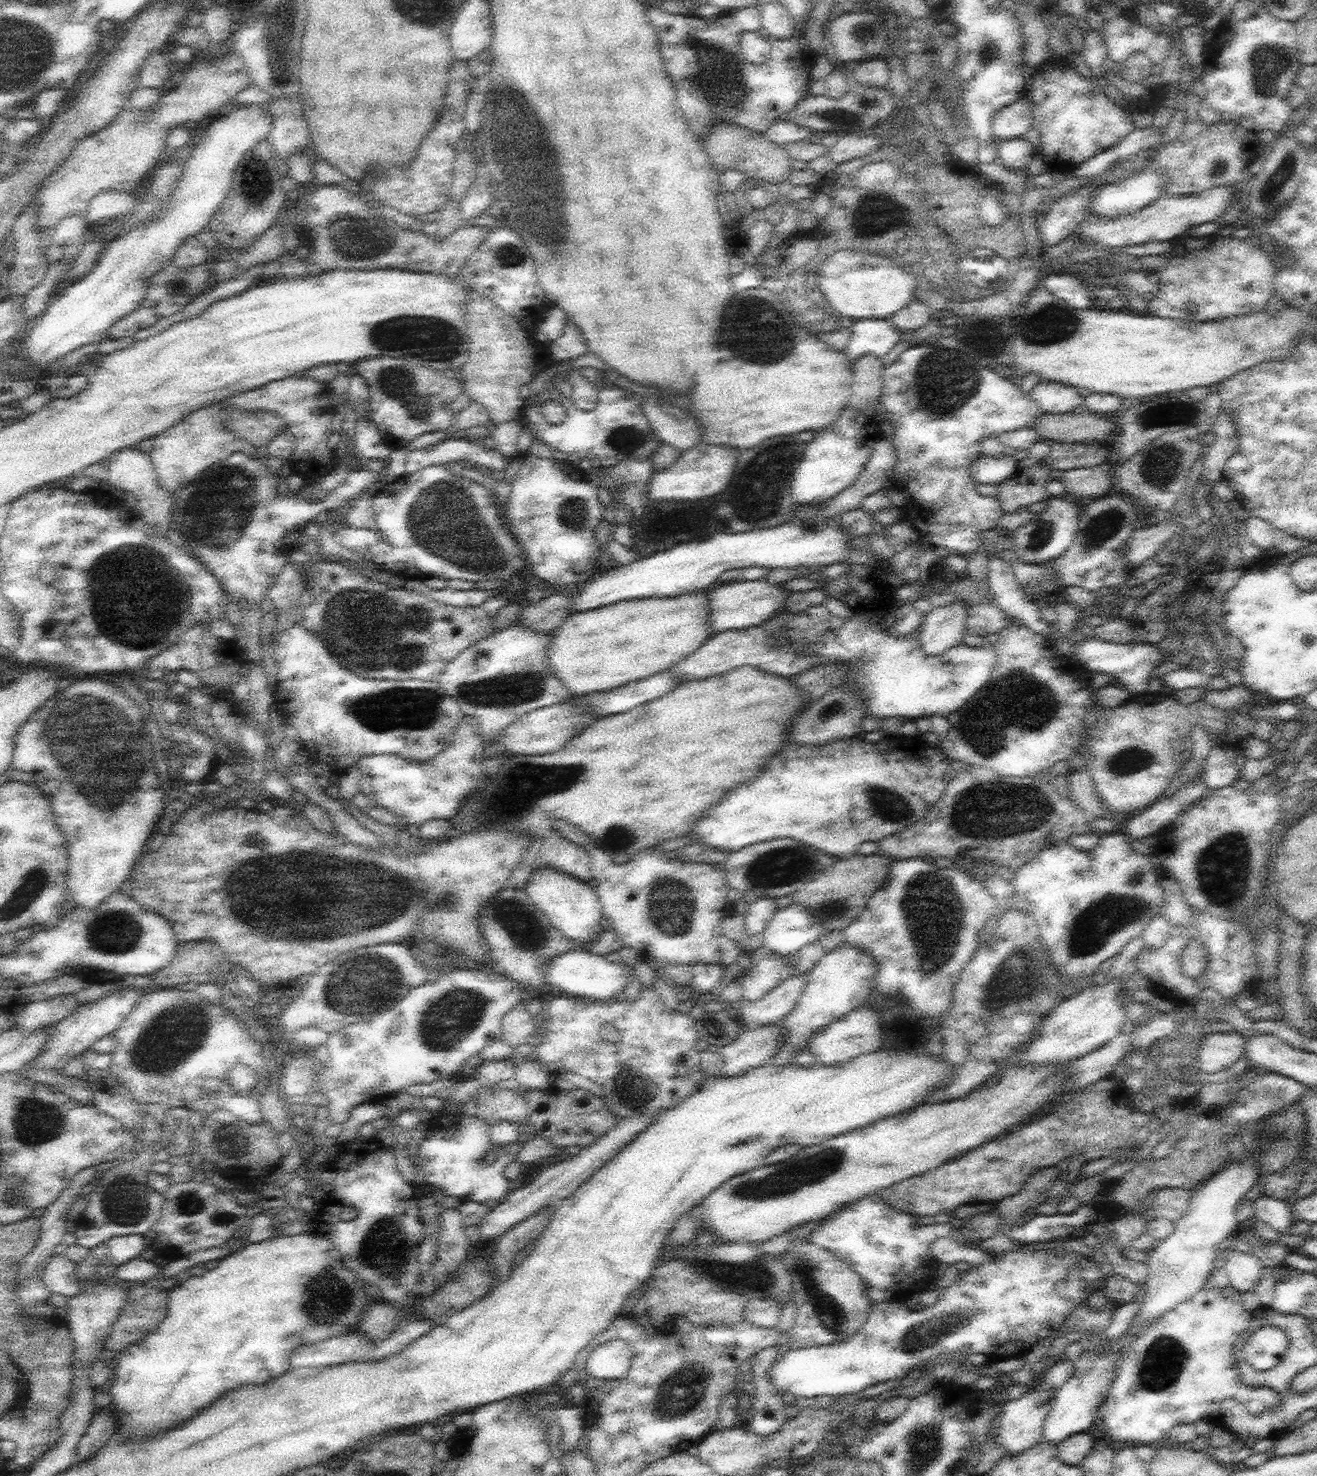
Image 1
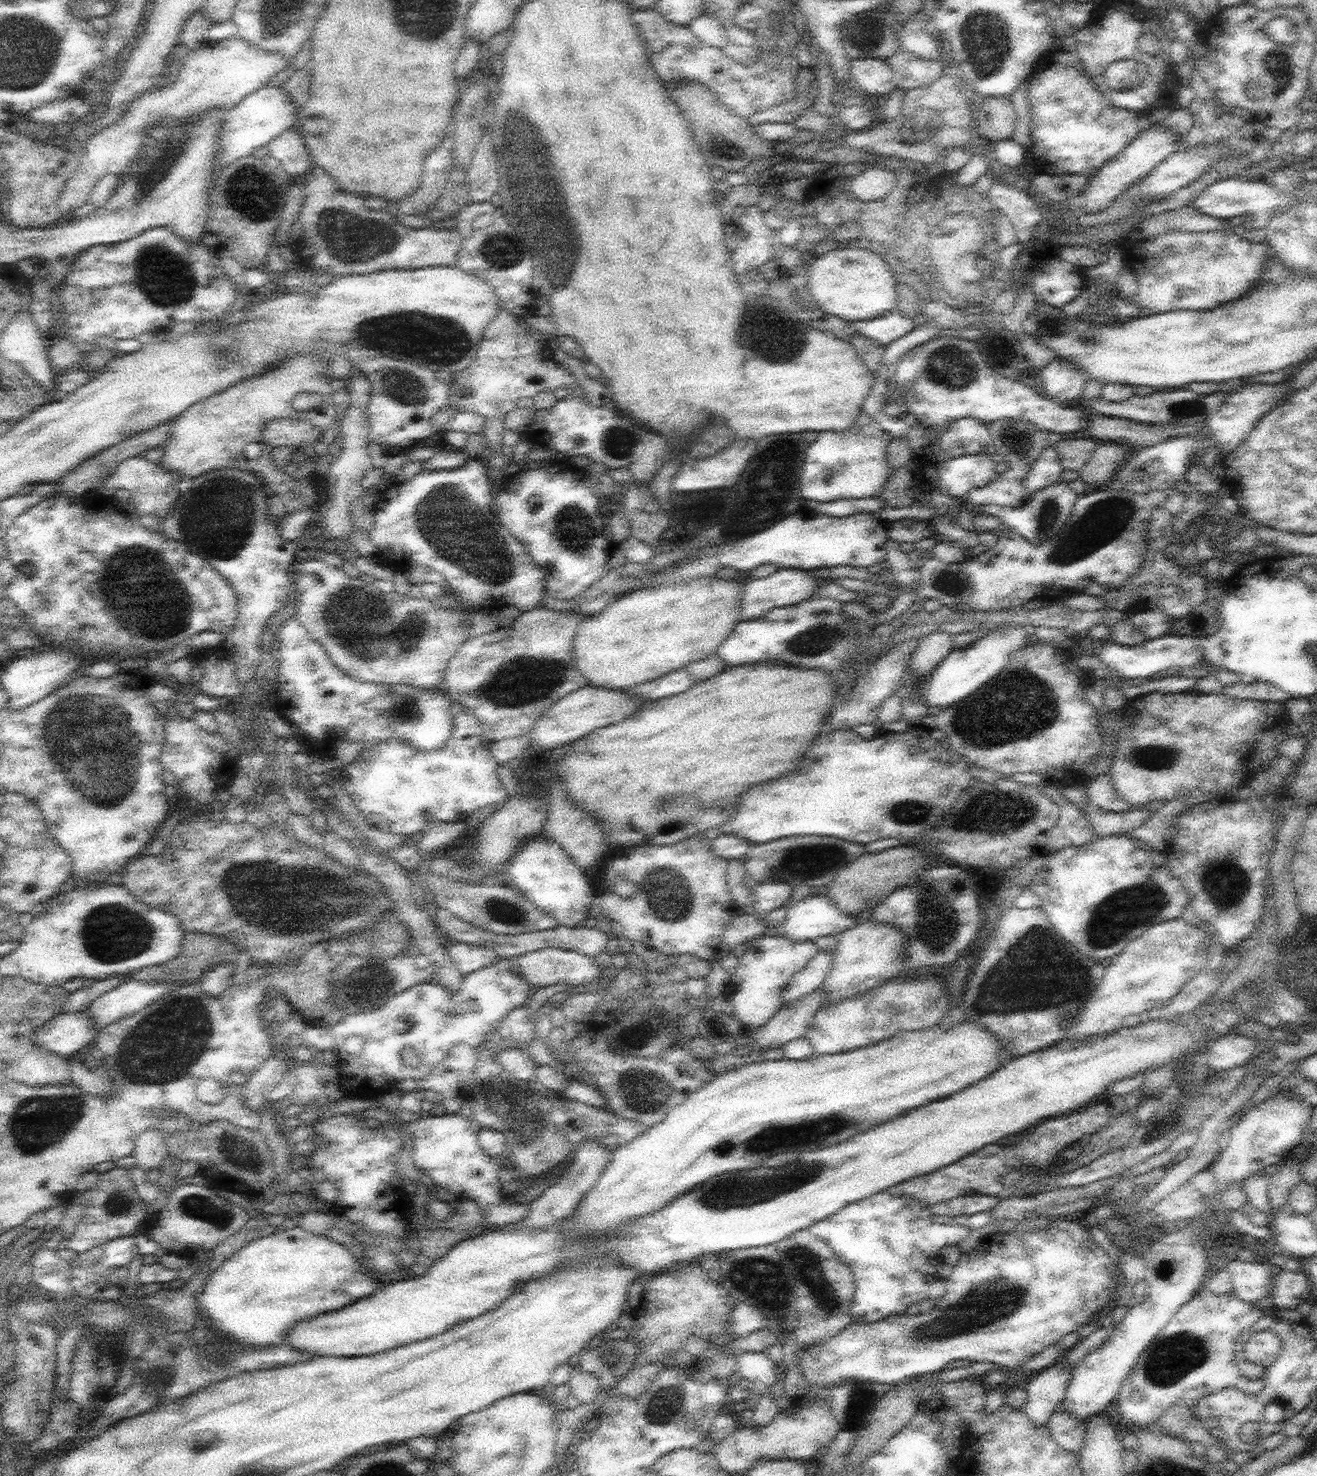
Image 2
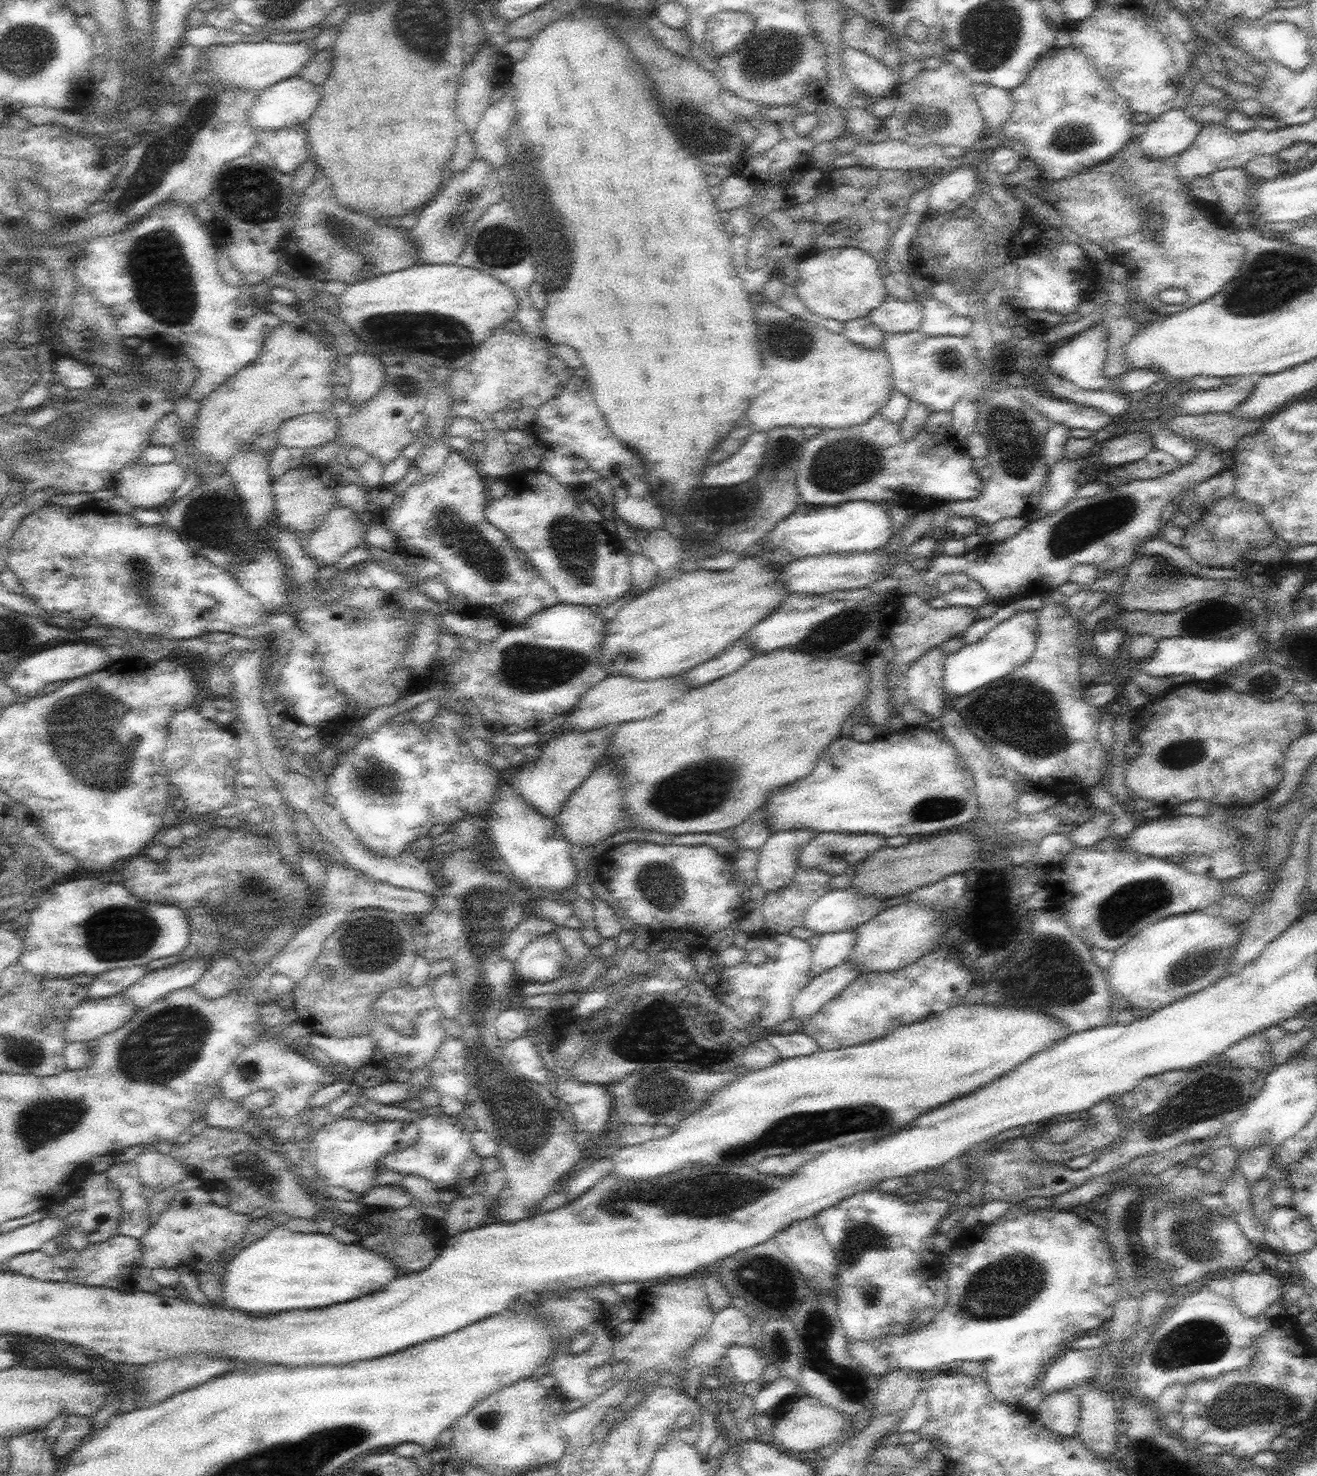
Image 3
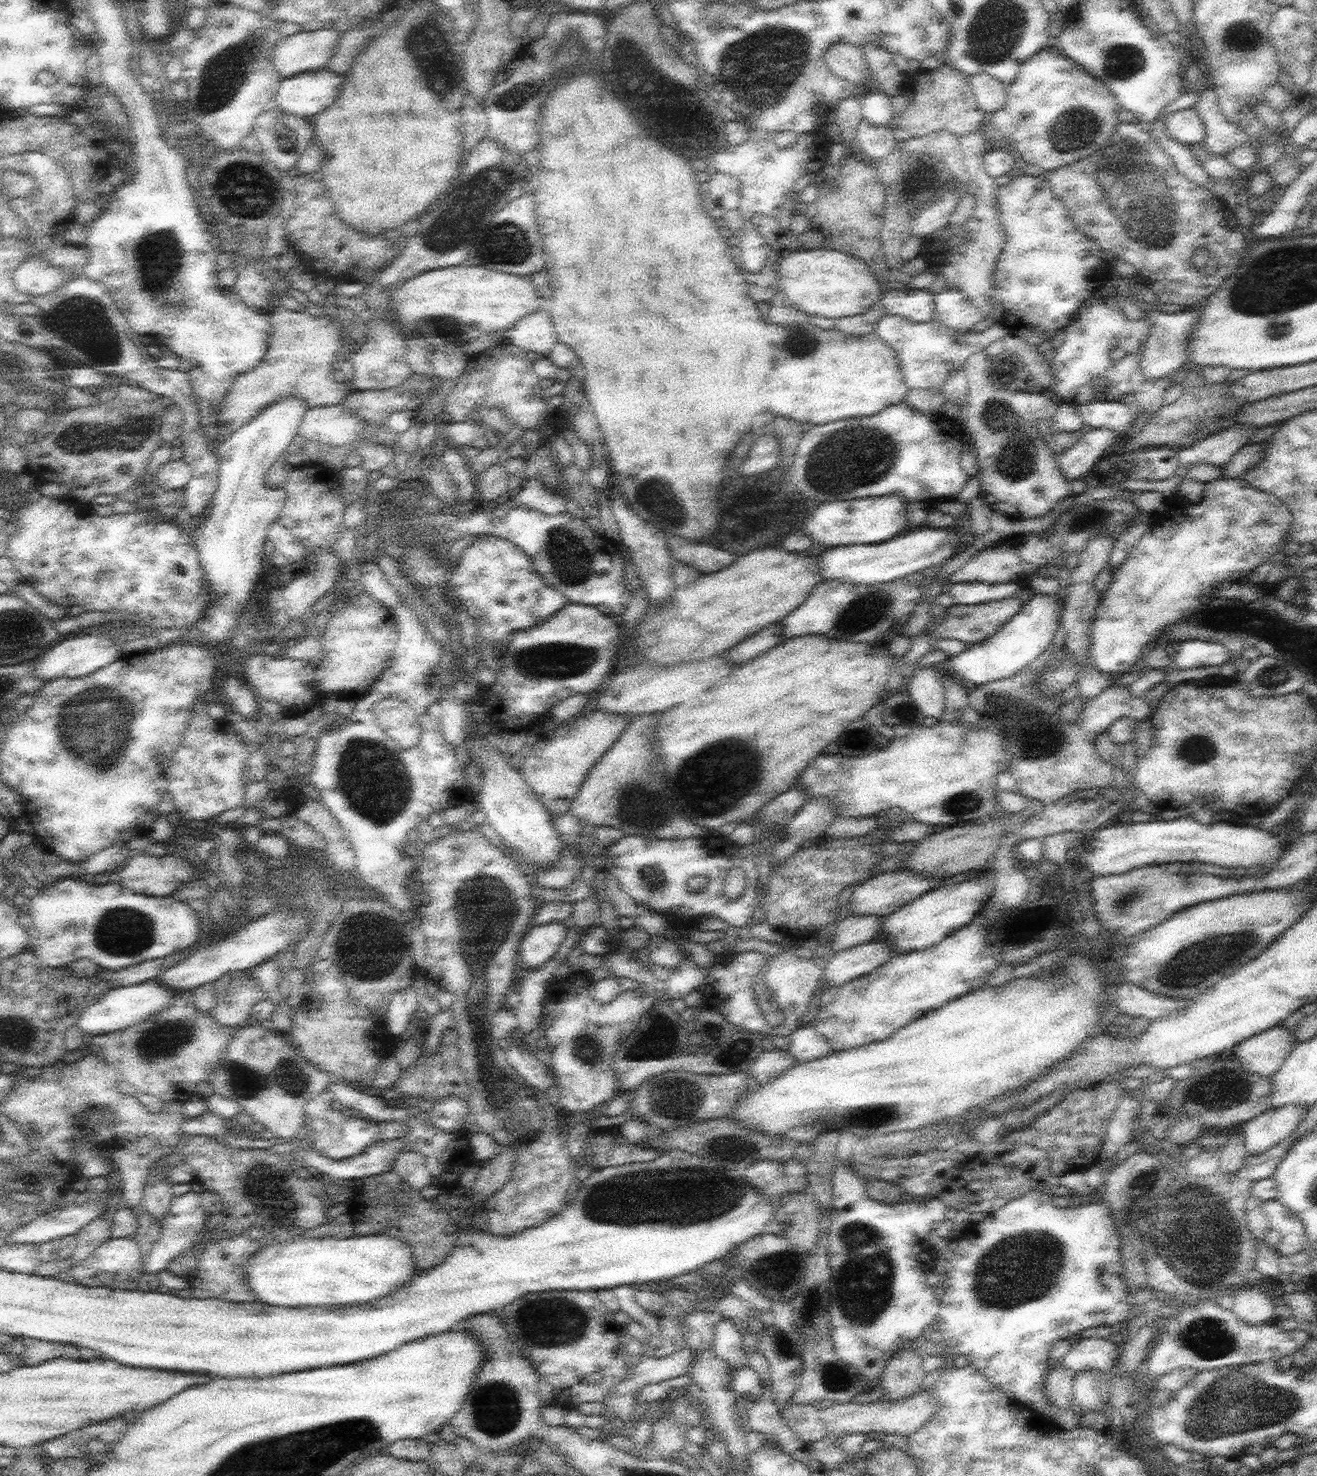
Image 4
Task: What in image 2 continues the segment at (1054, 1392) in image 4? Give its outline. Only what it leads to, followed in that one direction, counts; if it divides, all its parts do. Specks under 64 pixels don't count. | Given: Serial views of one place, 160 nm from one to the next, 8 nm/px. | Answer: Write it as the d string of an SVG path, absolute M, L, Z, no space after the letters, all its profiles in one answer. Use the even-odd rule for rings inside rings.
M1061 1406L1051 1414L1049 1422L1045 1425L1052 1438L1064 1450L1079 1454L1084 1444L1086 1422Z

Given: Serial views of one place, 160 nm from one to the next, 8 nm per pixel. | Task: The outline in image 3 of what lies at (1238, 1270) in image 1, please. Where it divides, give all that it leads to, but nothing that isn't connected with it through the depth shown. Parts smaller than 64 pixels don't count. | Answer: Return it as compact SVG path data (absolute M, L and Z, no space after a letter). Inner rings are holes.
M1266 1269L1258 1274L1242 1271L1234 1280L1234 1302L1248 1318L1266 1312L1273 1302L1283 1298L1285 1277Z

